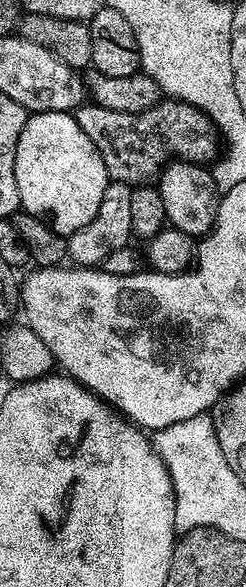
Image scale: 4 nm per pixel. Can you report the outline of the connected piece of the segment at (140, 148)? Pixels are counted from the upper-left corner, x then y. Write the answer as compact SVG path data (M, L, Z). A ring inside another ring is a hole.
M160 99L148 107L148 111L139 113L112 111L108 107L83 103L73 110L73 115L76 123L80 123L80 131L84 131L96 151L100 151L107 178L131 187L157 182L163 169L173 161L206 165L220 153L218 126L205 110L188 101Z

